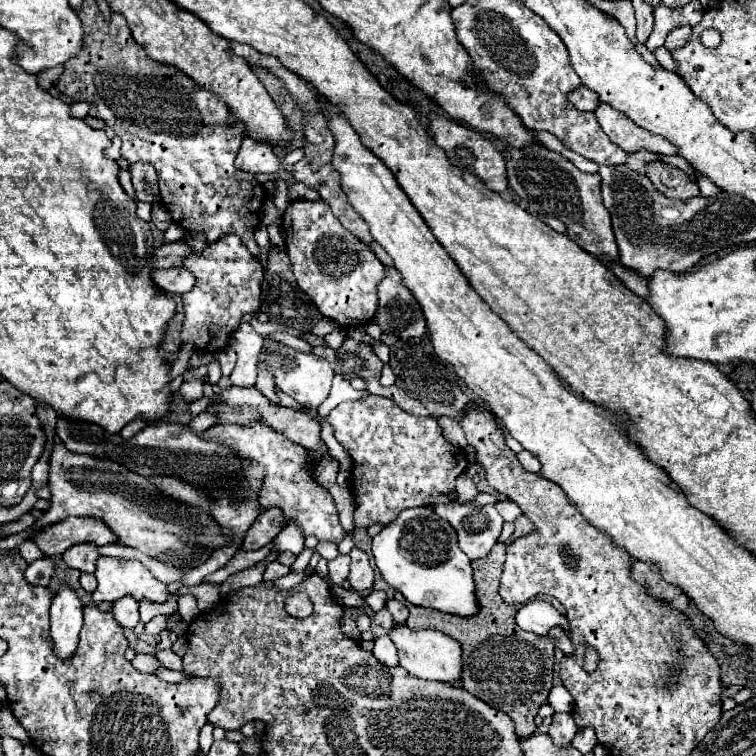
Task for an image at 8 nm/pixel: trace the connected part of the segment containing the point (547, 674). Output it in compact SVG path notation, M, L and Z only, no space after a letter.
M519 517L515 521L515 533L506 543L497 543L491 549L491 555L483 559L475 559L475 585L477 585L477 599L481 605L479 615L473 617L455 617L441 611L431 611L425 607L409 607L407 627L417 629L439 629L441 633L457 639L463 647L463 677L461 687L475 695L477 699L485 701L493 709L507 713L515 721L517 735L529 737L537 731L535 715L537 709L547 703L549 691L553 687L553 665L555 665L555 645L549 635L539 637L535 633L523 631L515 623L515 615L519 605L509 605L499 595L499 575L505 561L505 549L521 535L529 535L535 525L527 517Z

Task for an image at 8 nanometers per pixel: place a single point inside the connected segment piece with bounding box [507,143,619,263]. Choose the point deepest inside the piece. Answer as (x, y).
(551, 186)

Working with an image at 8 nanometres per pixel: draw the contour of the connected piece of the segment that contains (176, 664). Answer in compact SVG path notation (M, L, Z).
M171 649L157 652L156 657L167 669L176 671L182 669L182 658L177 656Z

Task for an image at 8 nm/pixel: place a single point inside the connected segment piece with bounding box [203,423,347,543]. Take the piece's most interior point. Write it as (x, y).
(289, 485)

